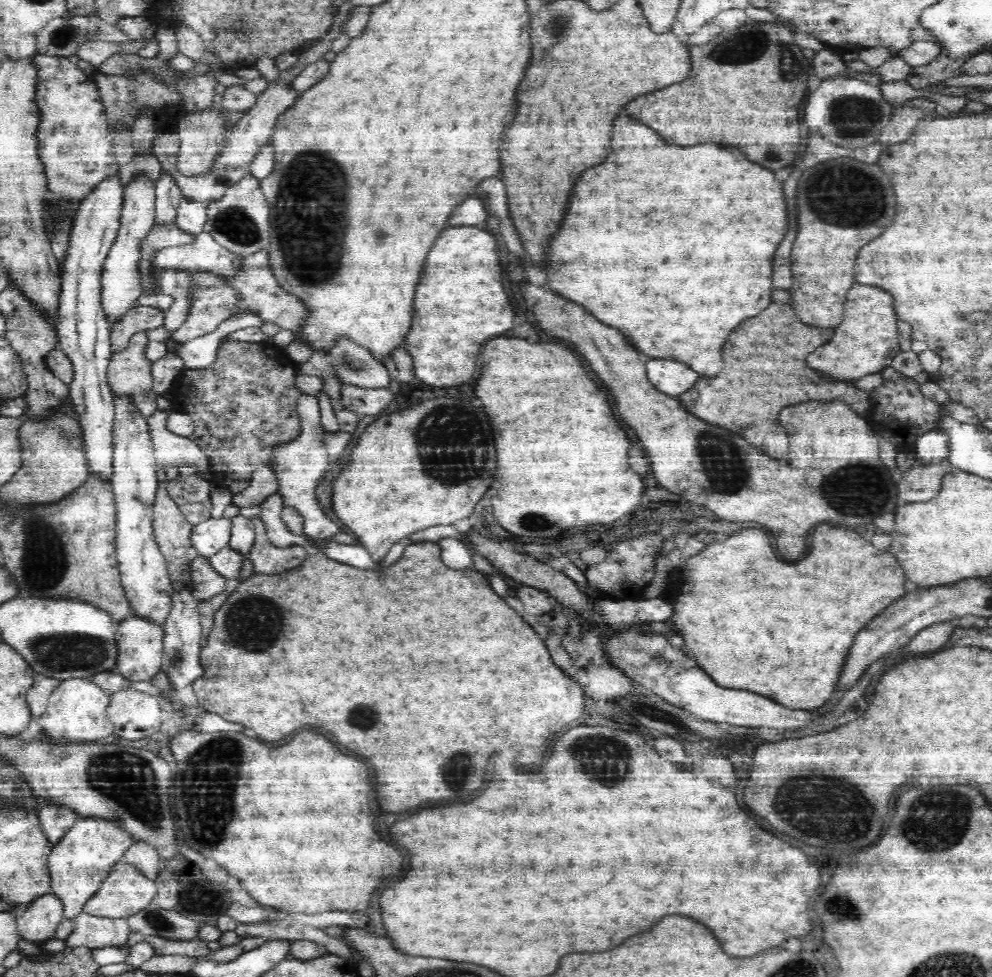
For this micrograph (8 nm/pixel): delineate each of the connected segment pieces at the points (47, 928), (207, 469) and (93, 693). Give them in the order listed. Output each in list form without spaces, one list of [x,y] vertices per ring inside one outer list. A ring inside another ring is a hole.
[[[52,893],[42,895],[15,915],[19,939],[36,943],[39,947],[56,939],[58,925],[62,920],[62,903]]]
[[[155,411],[155,413],[151,414],[150,418],[146,420],[146,423],[148,423],[148,434],[150,435],[153,445],[155,462],[159,467],[177,467],[180,465],[192,466],[192,468],[198,471],[196,474],[199,478],[208,481],[208,478],[210,478],[213,472],[212,461],[210,461],[208,453],[204,452],[204,449],[196,442],[193,442],[191,437],[181,437],[166,429],[166,414],[168,414],[168,411]]]
[[[70,679],[59,683],[58,688],[50,695],[44,714],[38,718],[40,730],[50,736],[52,742],[59,740],[79,740],[99,742],[110,740],[113,725],[108,721],[106,707],[110,696],[89,679]]]

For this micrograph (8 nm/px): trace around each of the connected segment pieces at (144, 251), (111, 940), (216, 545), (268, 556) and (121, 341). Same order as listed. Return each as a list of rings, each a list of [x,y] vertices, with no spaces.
[[[175,220],[174,222],[155,222],[140,242],[138,253],[150,258],[166,248],[194,246],[198,240],[195,232],[187,232]]]
[[[84,912],[76,918],[76,930],[65,939],[66,946],[76,947],[84,946],[92,950],[106,947],[127,948],[130,934],[133,932],[126,919],[106,918],[101,916],[92,916]]]
[[[208,518],[206,521],[190,526],[188,543],[196,550],[198,556],[212,556],[218,550],[228,547],[230,540],[230,519]]]
[[[261,516],[251,517],[250,521],[256,530],[254,532],[255,543],[249,551],[255,572],[282,572],[282,570],[294,568],[300,562],[304,562],[306,556],[311,553],[311,548],[308,545],[290,544],[284,548],[270,545]]]
[[[138,305],[126,310],[110,321],[113,352],[122,352],[136,333],[162,327],[162,320],[164,311],[158,307]]]

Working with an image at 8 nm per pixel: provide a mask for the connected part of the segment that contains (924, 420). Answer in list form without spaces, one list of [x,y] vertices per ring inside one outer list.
[[[891,364],[878,370],[880,384],[871,393],[870,406],[863,418],[876,433],[881,444],[892,444],[900,454],[910,454],[917,460],[918,440],[933,430],[948,415],[941,404],[930,400],[921,391],[921,384],[914,377],[900,374]]]

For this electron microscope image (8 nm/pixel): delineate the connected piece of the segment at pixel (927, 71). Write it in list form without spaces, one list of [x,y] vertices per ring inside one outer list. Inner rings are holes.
[[[944,51],[920,66],[911,66],[910,74],[906,80],[912,85],[912,88],[924,89],[928,84],[936,84],[948,76],[955,76],[954,70],[958,70],[964,62],[948,59]]]

